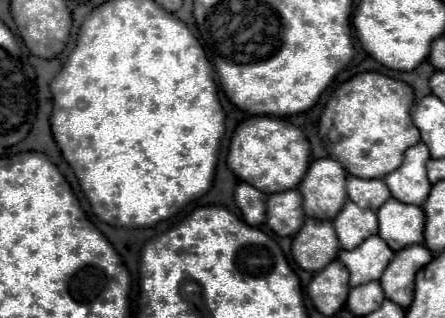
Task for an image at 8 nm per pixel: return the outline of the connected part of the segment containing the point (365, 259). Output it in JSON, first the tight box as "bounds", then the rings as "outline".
{"bounds":[339,236,391,286],"outline":[[[369,236],[361,246],[339,252],[339,260],[351,274],[351,286],[379,280],[383,268],[391,262],[391,258],[391,248],[387,248],[387,244],[379,236]]]}

